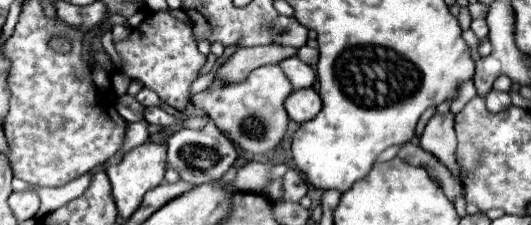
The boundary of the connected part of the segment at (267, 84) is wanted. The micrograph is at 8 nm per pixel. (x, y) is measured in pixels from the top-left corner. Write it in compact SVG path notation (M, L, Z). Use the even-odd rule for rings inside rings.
M260 66L248 74L246 80L240 84L220 84L220 80L214 80L204 92L198 92L192 96L192 104L200 110L204 110L216 128L224 132L240 150L248 154L266 154L268 150L276 148L282 140L286 126L288 126L288 114L284 110L284 100L292 92L292 86L288 78L284 76L282 68L272 66ZM254 120L254 126L248 130L246 122Z

